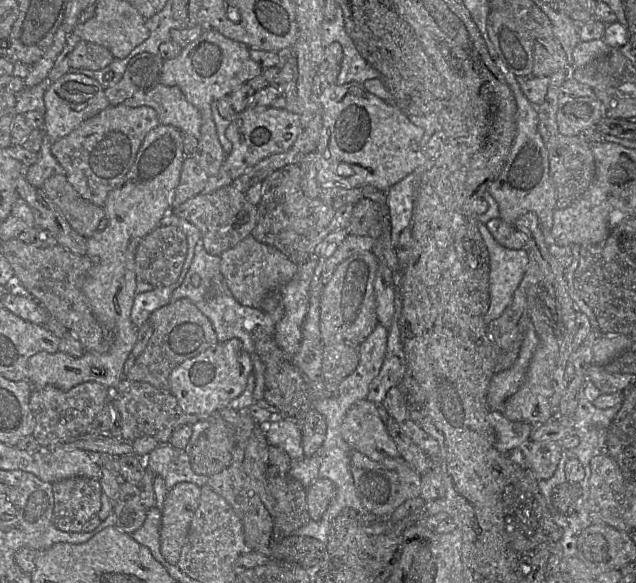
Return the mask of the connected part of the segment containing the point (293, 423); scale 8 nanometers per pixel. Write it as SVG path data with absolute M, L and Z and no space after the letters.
M283 417L259 425L269 445L284 449L292 463L304 458L302 428L298 417Z

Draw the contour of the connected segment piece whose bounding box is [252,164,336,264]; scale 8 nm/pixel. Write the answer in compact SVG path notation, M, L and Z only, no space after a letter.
M289 164L270 174L263 181L263 194L258 204L258 220L253 237L283 252L297 264L315 256L317 246L331 232L335 209L318 198L306 195L301 187L299 164Z

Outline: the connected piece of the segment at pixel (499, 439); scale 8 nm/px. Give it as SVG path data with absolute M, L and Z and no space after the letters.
M491 411L487 420L495 431L495 447L504 454L509 454L526 441L531 440L531 433L536 427L525 422L511 421L498 411Z

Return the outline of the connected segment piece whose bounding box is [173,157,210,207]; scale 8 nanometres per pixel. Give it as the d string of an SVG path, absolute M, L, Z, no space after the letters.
M186 157L182 165L180 183L174 192L173 207L178 207L190 198L201 194L209 177L195 158Z

